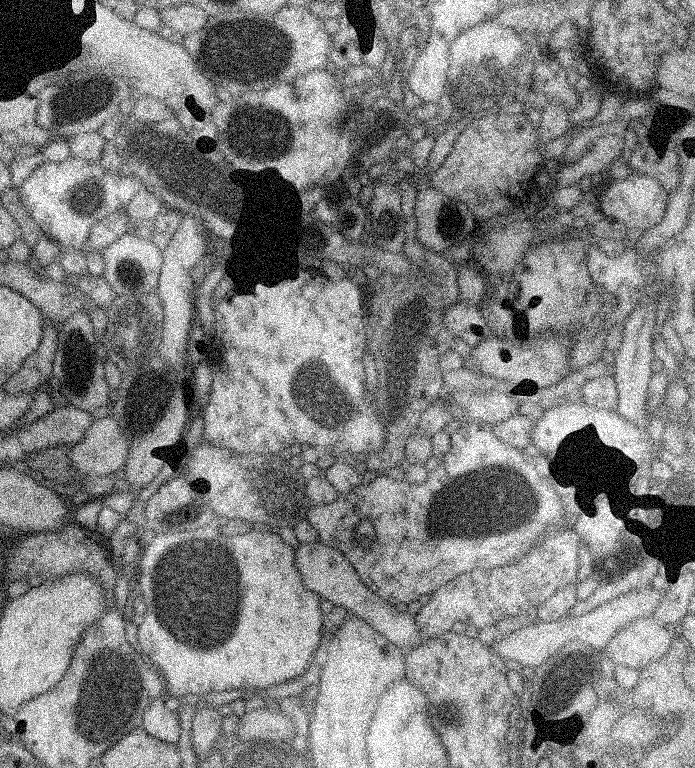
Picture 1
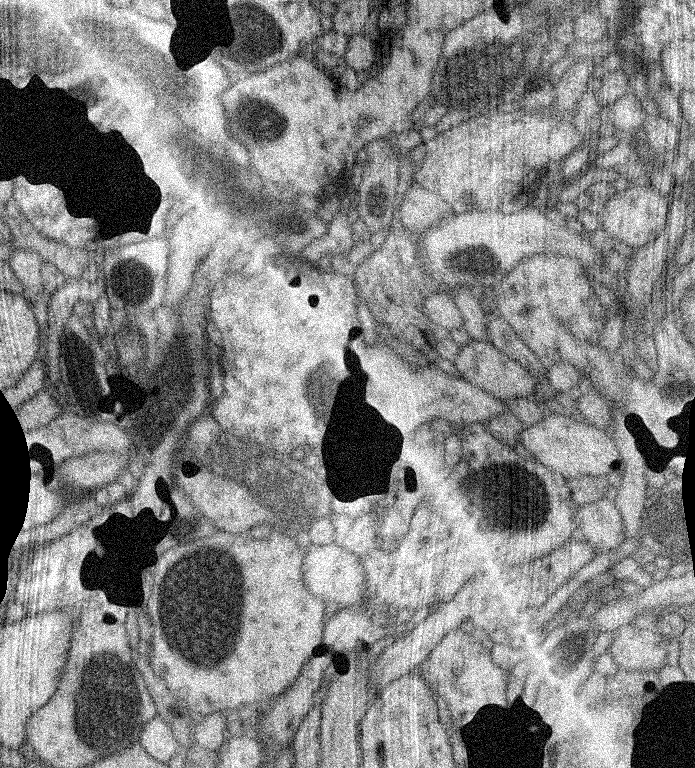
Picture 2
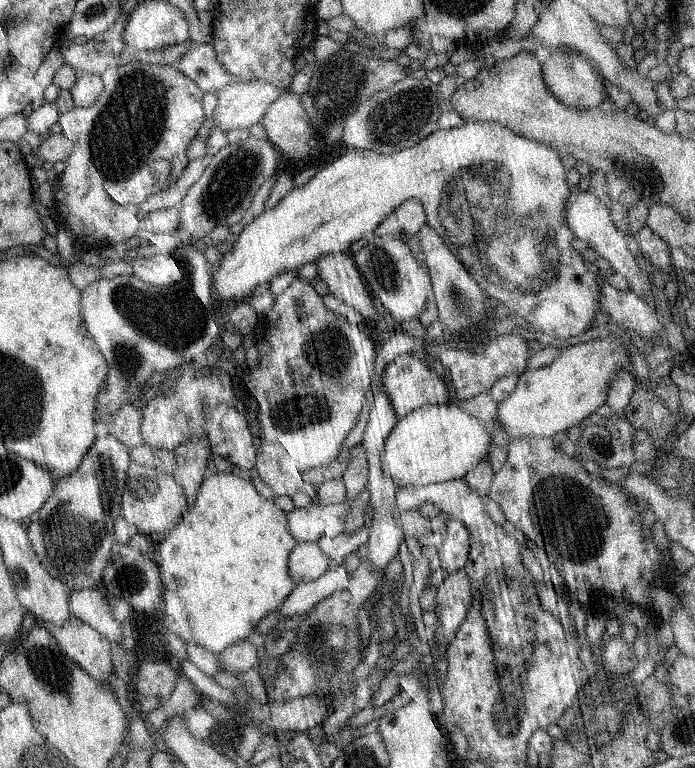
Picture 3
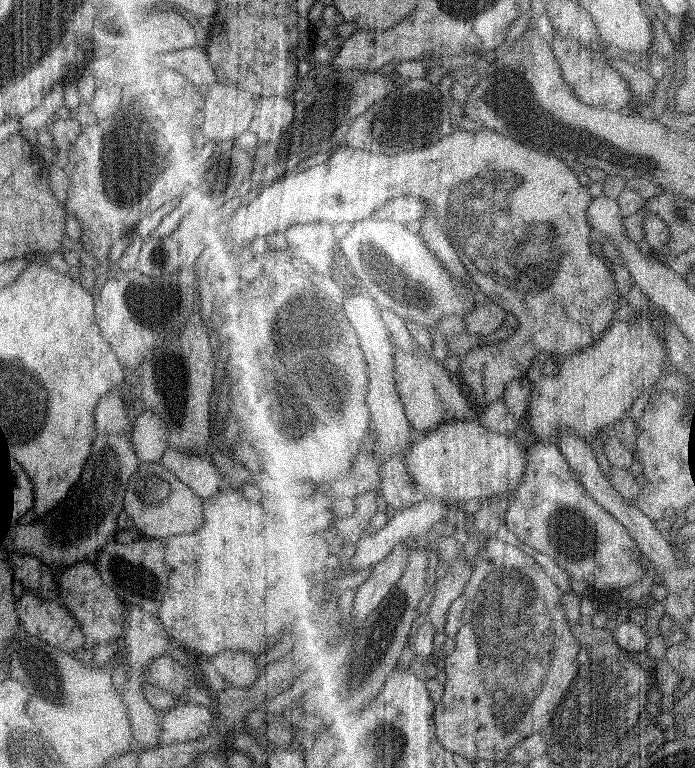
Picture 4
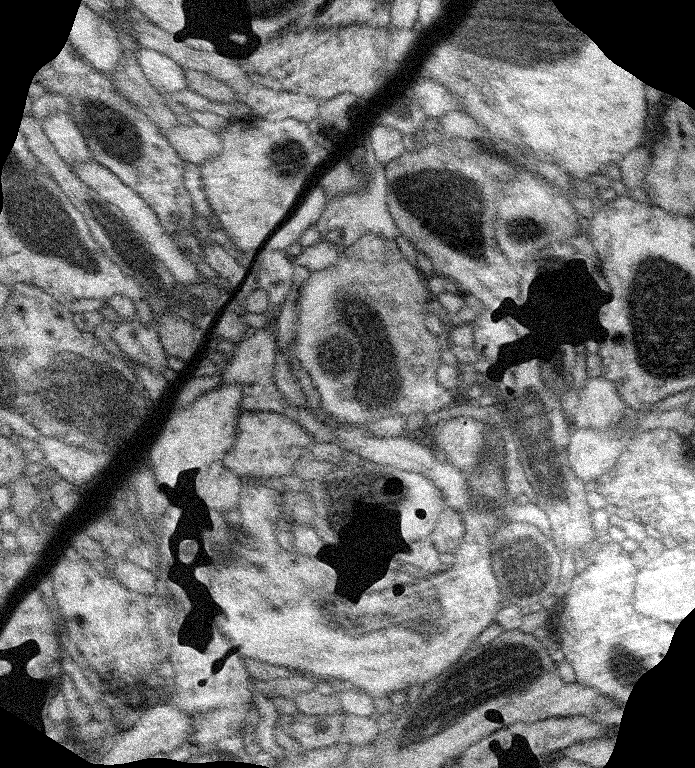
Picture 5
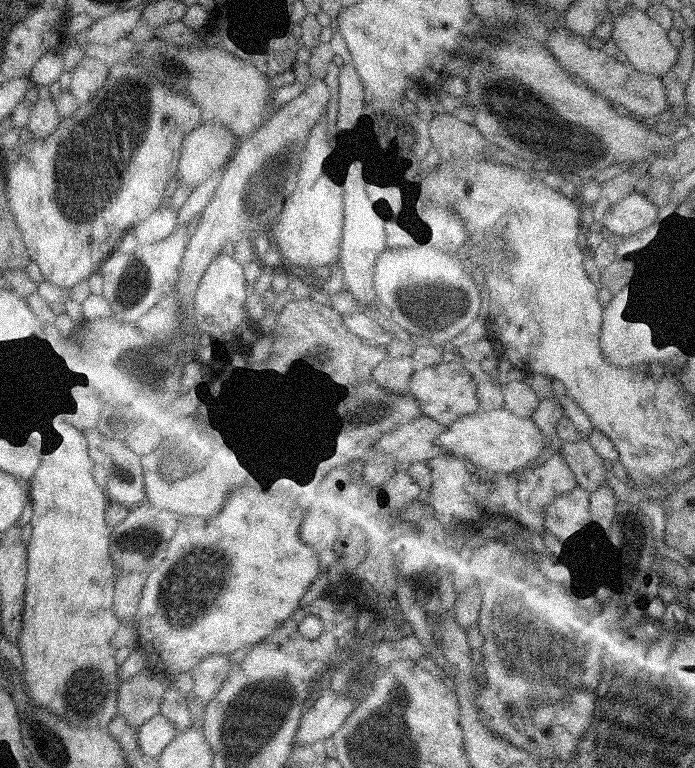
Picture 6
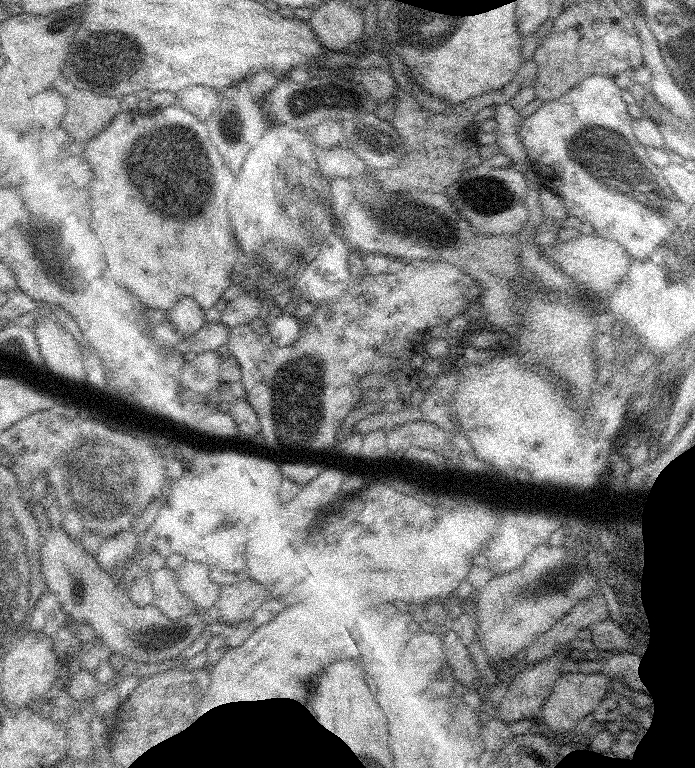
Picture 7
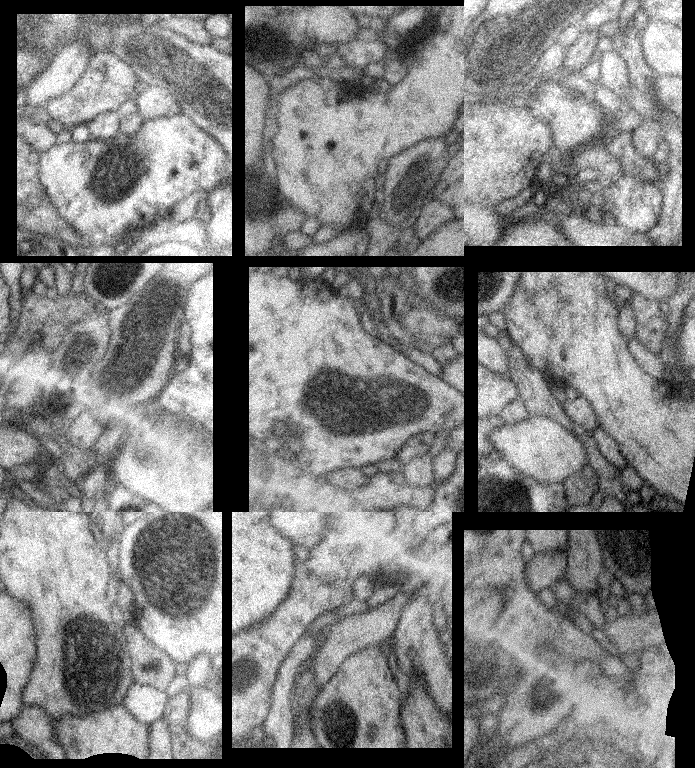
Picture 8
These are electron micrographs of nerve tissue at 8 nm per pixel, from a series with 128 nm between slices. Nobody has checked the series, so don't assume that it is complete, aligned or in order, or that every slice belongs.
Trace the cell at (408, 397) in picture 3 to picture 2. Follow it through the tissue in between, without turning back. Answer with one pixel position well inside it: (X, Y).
(487, 368)

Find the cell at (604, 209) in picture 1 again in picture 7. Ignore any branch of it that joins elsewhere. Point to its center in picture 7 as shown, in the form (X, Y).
(422, 659)

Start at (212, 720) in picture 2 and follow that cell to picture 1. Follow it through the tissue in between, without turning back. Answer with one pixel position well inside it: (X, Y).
(206, 725)

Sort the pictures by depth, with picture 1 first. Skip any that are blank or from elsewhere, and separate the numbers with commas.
1, 2, 8, 7, 6, 5, 4, 3

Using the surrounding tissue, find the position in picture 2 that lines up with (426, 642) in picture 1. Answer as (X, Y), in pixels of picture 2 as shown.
(432, 647)

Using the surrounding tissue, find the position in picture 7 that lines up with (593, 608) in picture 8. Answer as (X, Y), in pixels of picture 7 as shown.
(119, 647)

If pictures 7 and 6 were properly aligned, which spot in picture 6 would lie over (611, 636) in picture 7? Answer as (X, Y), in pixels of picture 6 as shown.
(583, 30)

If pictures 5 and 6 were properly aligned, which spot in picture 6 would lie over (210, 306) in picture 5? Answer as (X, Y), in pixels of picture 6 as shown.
(385, 551)

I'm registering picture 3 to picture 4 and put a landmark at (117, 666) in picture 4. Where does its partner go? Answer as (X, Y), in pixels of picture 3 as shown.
(125, 676)

